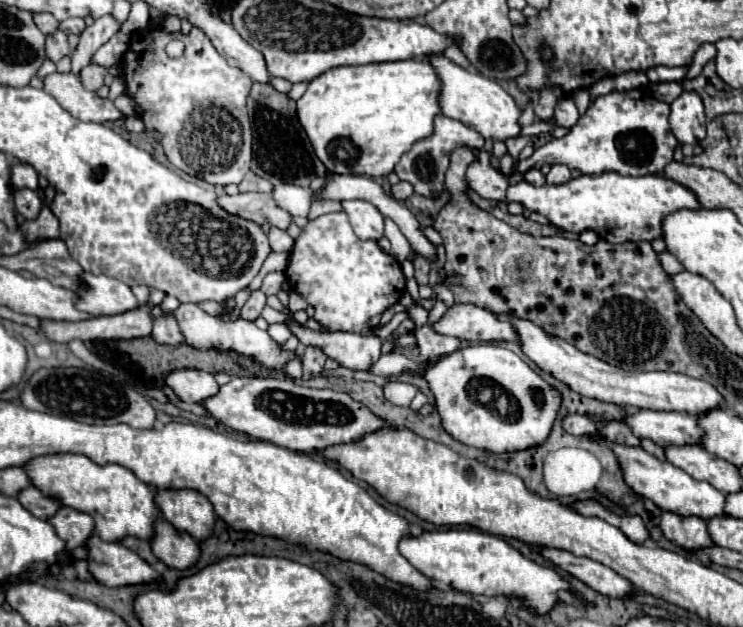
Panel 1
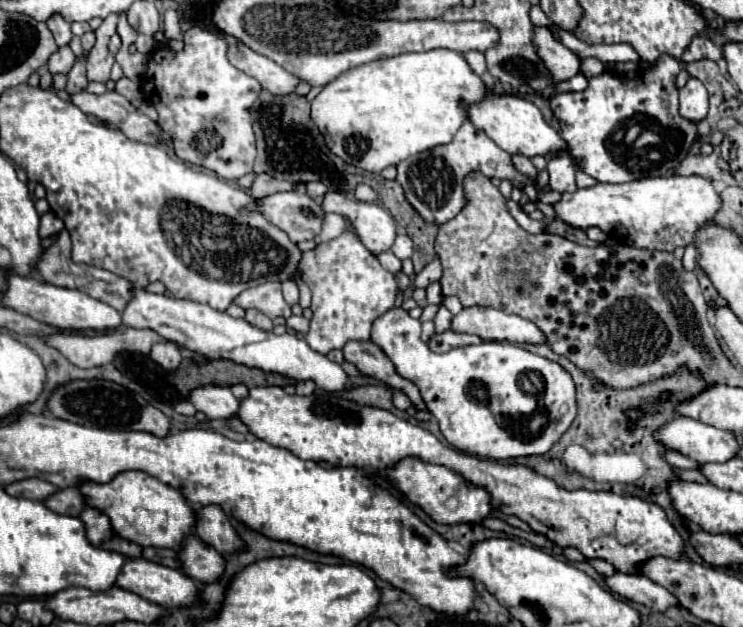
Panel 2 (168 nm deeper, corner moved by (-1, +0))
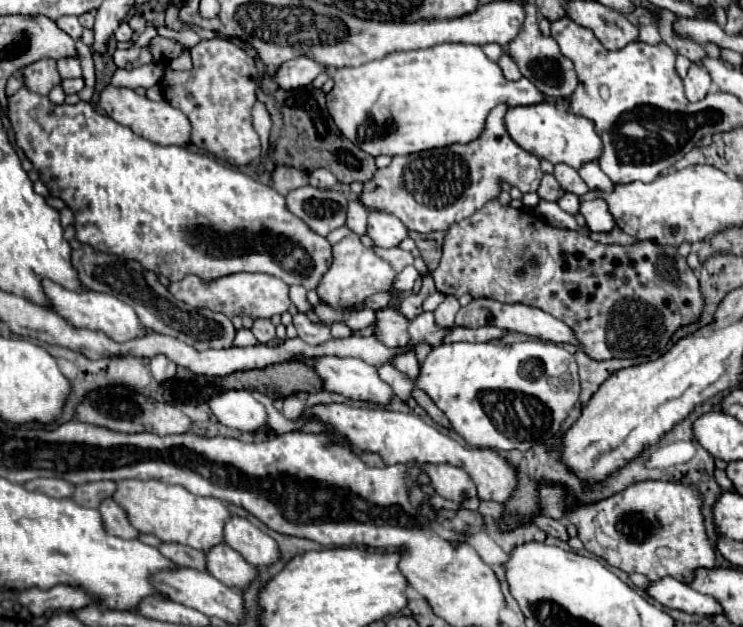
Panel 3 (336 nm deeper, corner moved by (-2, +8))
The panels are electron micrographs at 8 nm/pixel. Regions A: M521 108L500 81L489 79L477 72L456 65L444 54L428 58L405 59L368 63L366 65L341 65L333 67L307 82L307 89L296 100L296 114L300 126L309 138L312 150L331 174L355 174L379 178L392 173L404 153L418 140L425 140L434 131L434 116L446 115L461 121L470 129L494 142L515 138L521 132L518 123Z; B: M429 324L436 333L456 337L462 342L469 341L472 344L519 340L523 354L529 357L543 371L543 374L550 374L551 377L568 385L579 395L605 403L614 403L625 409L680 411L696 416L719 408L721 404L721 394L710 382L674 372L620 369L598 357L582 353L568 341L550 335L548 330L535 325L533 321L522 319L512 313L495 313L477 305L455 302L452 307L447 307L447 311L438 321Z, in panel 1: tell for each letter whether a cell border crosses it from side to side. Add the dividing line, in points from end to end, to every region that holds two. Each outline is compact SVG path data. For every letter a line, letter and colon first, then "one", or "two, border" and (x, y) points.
A: two, border (427, 58), (439, 82), (440, 88), (437, 92), (437, 103), (441, 113)
B: two, border (495, 313), (500, 320), (507, 321), (512, 326), (518, 339)

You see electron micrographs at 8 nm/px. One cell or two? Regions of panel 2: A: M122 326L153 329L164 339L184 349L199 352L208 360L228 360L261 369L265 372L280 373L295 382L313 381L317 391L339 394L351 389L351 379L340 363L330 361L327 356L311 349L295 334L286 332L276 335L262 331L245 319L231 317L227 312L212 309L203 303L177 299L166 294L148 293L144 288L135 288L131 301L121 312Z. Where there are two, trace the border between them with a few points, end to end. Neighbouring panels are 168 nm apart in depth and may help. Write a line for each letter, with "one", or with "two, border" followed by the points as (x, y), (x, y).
A: one

